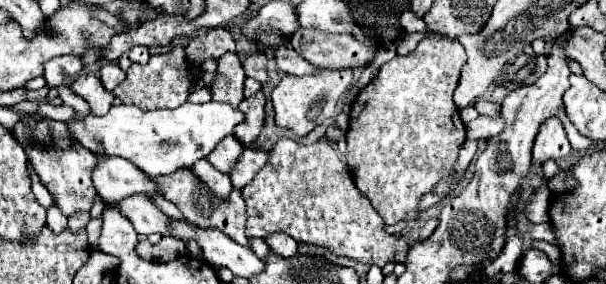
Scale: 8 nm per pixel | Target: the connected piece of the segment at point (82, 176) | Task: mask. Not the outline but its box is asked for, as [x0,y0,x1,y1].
[21,122,97,218]

